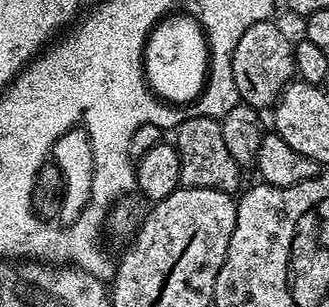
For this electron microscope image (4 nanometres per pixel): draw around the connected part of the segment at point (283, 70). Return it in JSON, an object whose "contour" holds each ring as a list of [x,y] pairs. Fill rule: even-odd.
{"contour":[[[276,21],[256,22],[239,36],[231,60],[231,76],[235,80],[237,97],[242,103],[253,106],[258,112],[265,112],[281,97],[285,87],[294,81],[294,43],[276,26]]]}

